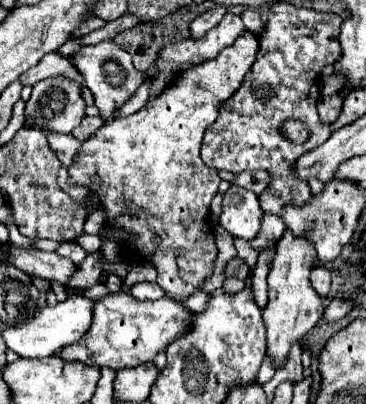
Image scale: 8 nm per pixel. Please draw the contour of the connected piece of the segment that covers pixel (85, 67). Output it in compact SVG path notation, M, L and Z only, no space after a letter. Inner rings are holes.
M101 41L97 45L91 47L83 47L73 55L73 65L79 69L79 73L85 79L85 85L91 89L93 97L95 97L95 107L99 109L99 115L103 119L113 119L117 109L131 99L131 95L135 95L135 91L139 89L139 85L143 83L141 77L145 77L143 71L137 71L133 67L131 55L127 51L123 51L119 45L115 45L113 41ZM113 61L113 65L109 65ZM111 79L125 79L123 85L115 87L111 85Z

